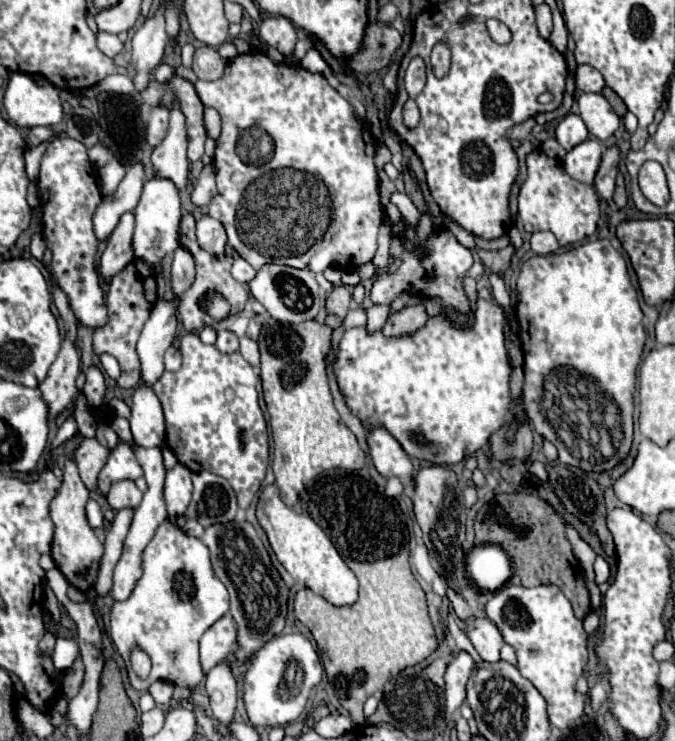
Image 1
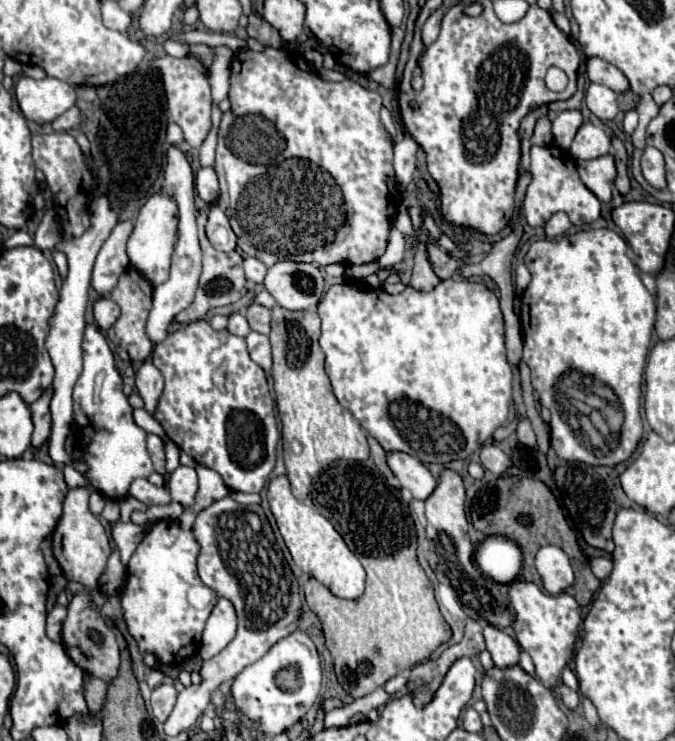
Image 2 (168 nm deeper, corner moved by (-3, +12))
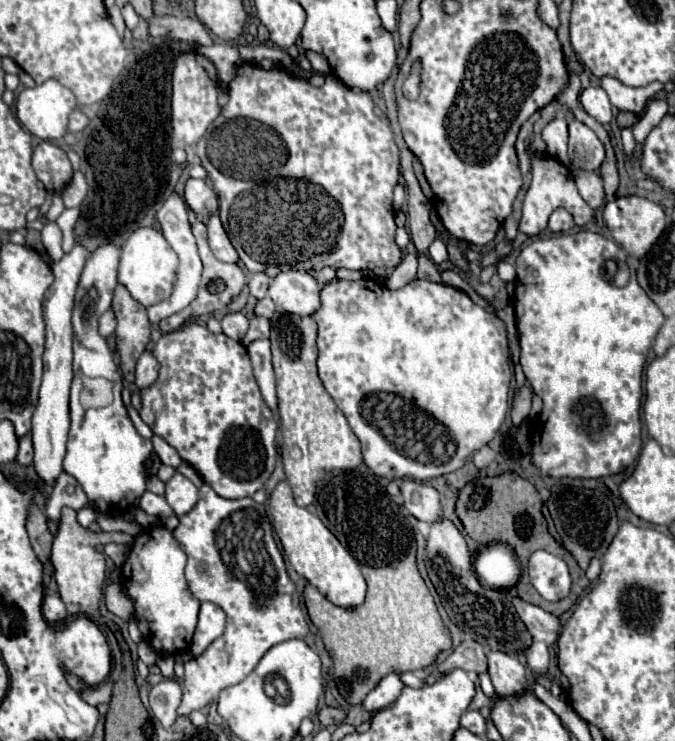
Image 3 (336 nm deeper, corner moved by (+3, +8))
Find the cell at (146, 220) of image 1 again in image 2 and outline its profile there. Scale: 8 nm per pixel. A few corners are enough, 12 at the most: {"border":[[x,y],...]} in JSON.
{"border":[[144,202],[128,240],[130,266],[166,282],[178,240],[178,204]]}

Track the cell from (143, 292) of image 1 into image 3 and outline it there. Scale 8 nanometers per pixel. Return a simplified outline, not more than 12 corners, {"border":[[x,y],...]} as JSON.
{"border":[[118,284],[112,310],[120,370],[134,366],[150,342],[146,308]]}

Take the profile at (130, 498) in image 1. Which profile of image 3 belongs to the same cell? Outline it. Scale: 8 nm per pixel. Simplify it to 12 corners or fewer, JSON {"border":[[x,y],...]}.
{"border":[[144,492],[140,508],[158,518],[174,516],[164,496]]}

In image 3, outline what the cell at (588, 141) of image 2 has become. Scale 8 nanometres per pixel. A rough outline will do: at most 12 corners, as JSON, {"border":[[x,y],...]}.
{"border":[[570,120],[572,170],[598,170],[604,146],[582,122]]}

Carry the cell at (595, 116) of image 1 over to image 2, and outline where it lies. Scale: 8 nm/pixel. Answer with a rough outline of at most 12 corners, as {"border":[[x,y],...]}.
{"border":[[590,84],[586,106],[602,122],[618,114],[616,92]]}

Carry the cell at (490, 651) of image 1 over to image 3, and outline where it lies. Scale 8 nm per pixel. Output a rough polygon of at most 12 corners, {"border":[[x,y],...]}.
{"border":[[488,652],[498,696],[528,690],[526,668],[504,652]]}

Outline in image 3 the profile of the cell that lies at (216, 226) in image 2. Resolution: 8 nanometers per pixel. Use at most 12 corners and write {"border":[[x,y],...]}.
{"border":[[218,214],[210,216],[208,244],[222,262],[236,262],[238,252],[230,244]]}

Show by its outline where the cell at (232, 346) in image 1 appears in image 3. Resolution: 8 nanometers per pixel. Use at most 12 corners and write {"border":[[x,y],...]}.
{"border":[[242,312],[222,318],[222,330],[232,340],[242,340],[248,318]]}

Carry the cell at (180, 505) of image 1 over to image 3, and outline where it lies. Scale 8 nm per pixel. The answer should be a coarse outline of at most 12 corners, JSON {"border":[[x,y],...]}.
{"border":[[176,472],[166,500],[176,516],[194,508],[198,488]]}

